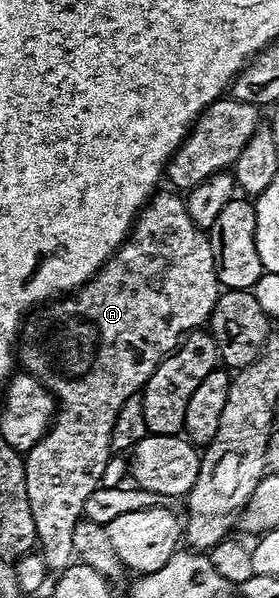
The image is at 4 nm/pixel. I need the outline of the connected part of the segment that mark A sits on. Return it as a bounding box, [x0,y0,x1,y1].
[18,192,222,572]

